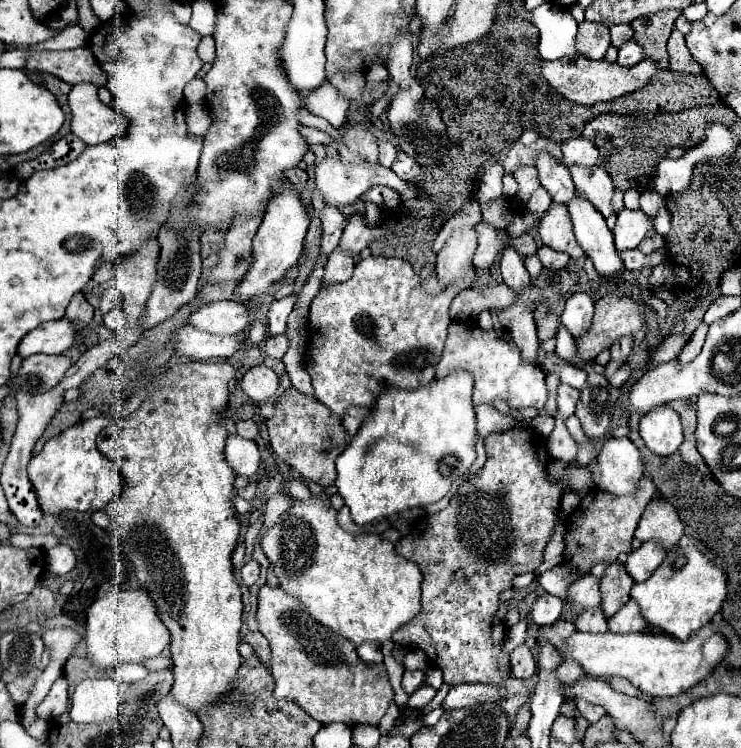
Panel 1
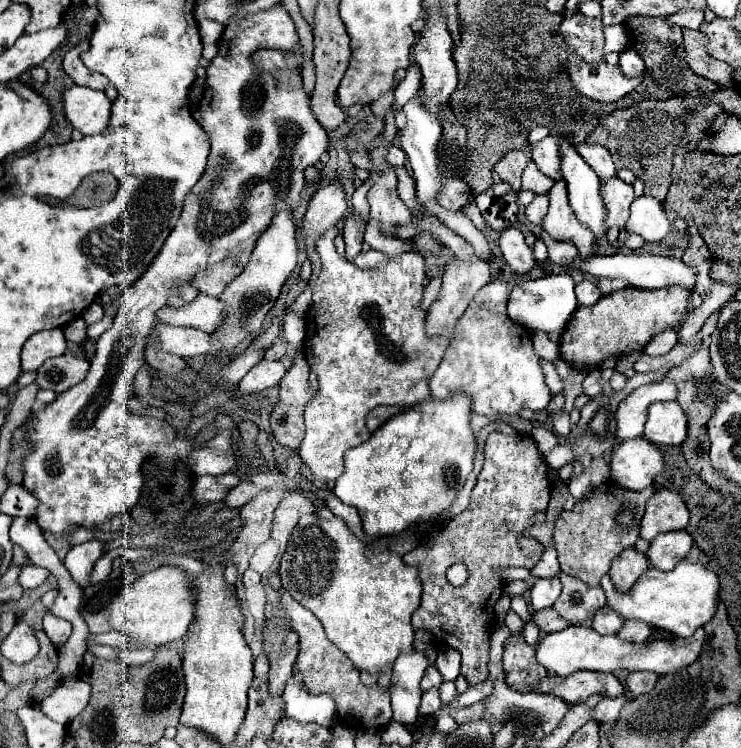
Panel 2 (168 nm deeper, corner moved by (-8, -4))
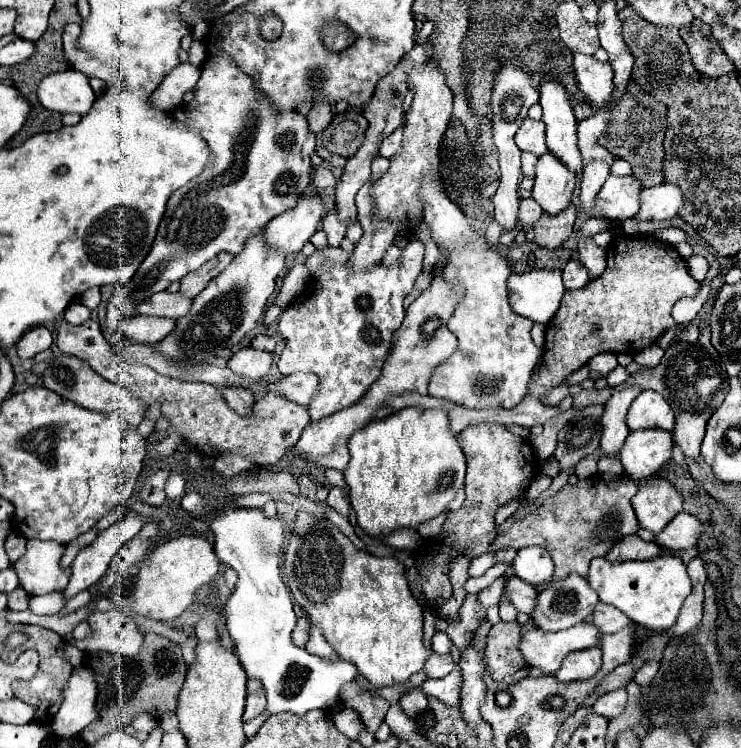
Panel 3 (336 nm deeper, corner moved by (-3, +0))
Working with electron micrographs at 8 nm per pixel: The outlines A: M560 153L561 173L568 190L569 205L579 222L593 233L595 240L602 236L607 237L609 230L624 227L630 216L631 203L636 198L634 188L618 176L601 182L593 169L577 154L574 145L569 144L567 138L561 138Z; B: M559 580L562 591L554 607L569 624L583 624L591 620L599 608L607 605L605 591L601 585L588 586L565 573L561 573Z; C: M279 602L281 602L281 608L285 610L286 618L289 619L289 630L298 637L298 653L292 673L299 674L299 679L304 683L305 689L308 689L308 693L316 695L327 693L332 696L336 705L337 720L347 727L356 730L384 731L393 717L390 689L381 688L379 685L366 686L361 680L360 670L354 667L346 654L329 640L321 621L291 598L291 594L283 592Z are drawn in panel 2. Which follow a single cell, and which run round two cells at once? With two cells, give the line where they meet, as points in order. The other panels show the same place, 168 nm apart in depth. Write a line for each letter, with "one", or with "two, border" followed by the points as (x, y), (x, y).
A: two, border (601, 182), (599, 184), (600, 196), (607, 213), (605, 223), (611, 229)
B: one
C: one

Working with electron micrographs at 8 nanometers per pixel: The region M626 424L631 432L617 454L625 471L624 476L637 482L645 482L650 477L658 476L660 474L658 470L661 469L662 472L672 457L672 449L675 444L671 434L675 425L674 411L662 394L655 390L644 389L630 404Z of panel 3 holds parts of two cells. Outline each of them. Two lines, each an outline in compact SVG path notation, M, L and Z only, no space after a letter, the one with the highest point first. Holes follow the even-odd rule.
M644 389L630 404L626 424L630 431L650 428L673 431L675 415L662 394L655 390Z
M660 428L631 431L617 454L624 476L637 482L658 476L658 470L662 472L671 460L674 444L671 431Z

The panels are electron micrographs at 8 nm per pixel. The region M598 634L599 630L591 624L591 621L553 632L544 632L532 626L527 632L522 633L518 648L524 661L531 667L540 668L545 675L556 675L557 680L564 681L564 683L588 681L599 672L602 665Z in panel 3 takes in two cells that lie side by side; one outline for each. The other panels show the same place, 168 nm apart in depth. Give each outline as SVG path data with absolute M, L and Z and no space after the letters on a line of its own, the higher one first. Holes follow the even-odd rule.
M591 621L553 632L532 626L522 633L518 648L529 666L540 668L545 675L555 675L570 652L598 646L598 634Z
M601 646L572 651L564 657L560 669L555 672L557 680L564 683L588 681L599 672L602 665Z

